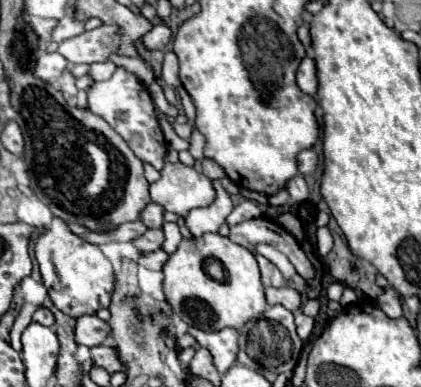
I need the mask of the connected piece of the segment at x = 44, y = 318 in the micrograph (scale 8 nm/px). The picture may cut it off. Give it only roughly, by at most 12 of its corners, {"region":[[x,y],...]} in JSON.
{"region":[[38,308],[32,322],[52,326],[54,316],[46,308]]}

